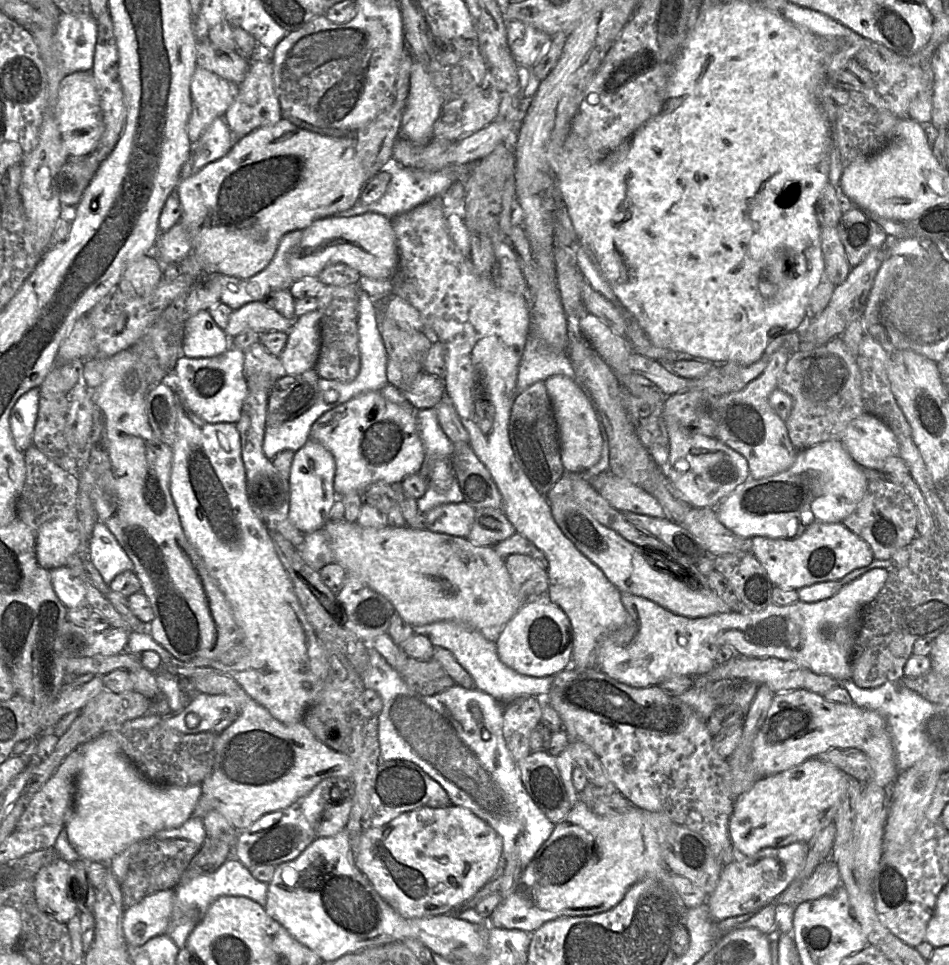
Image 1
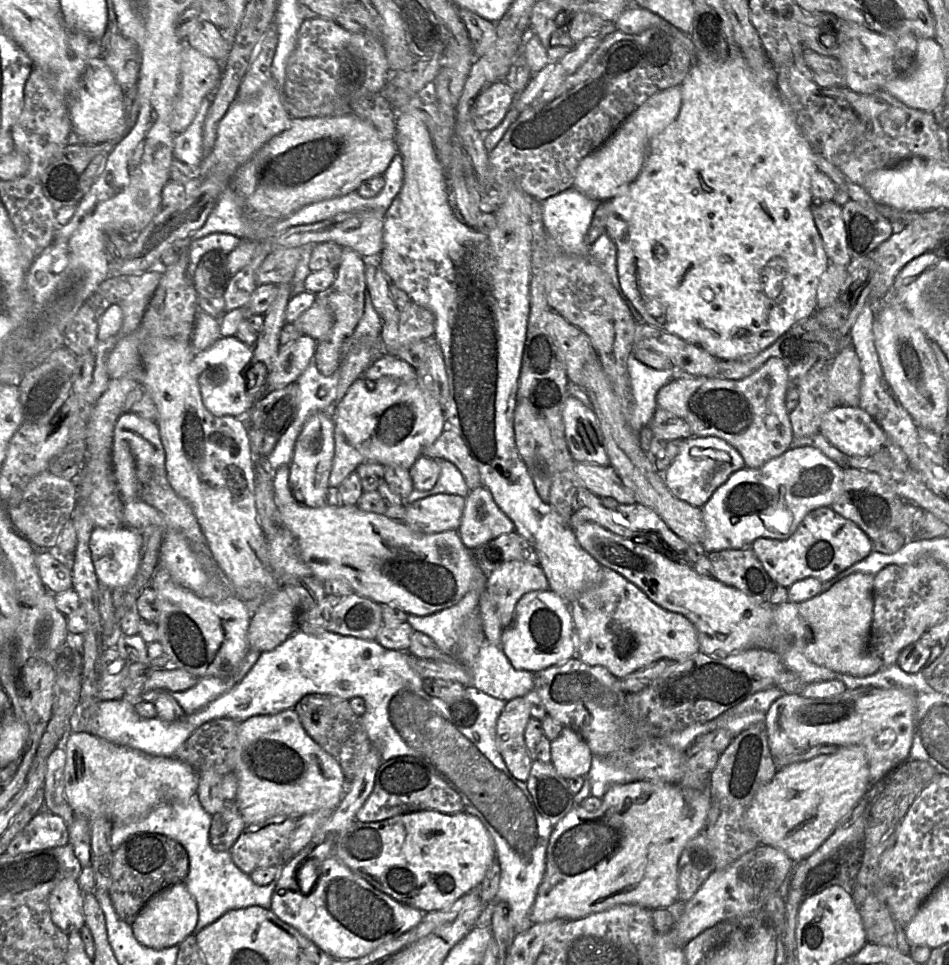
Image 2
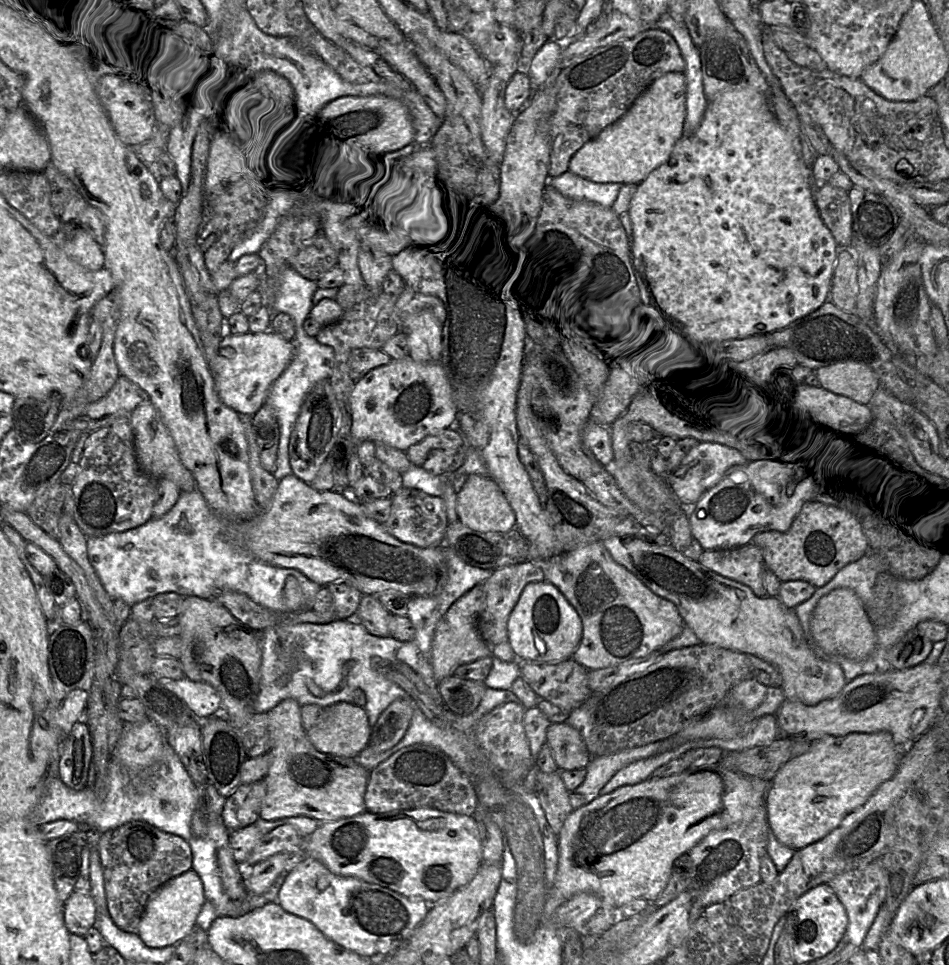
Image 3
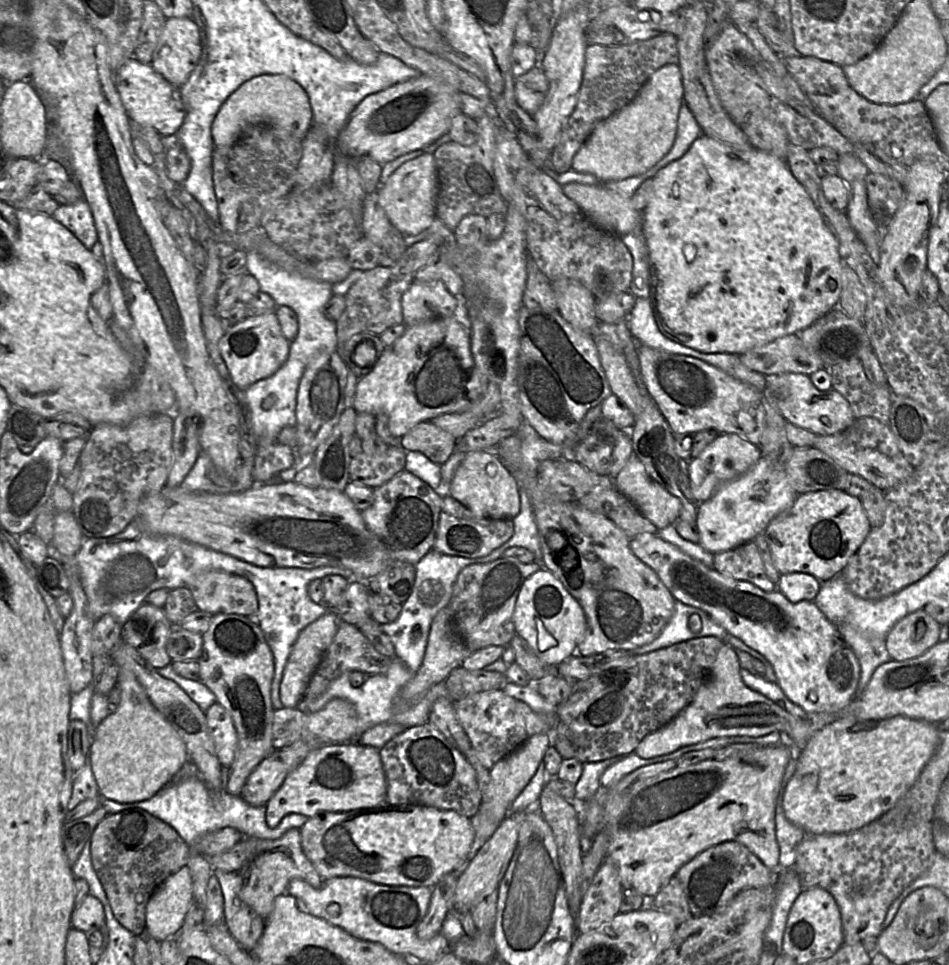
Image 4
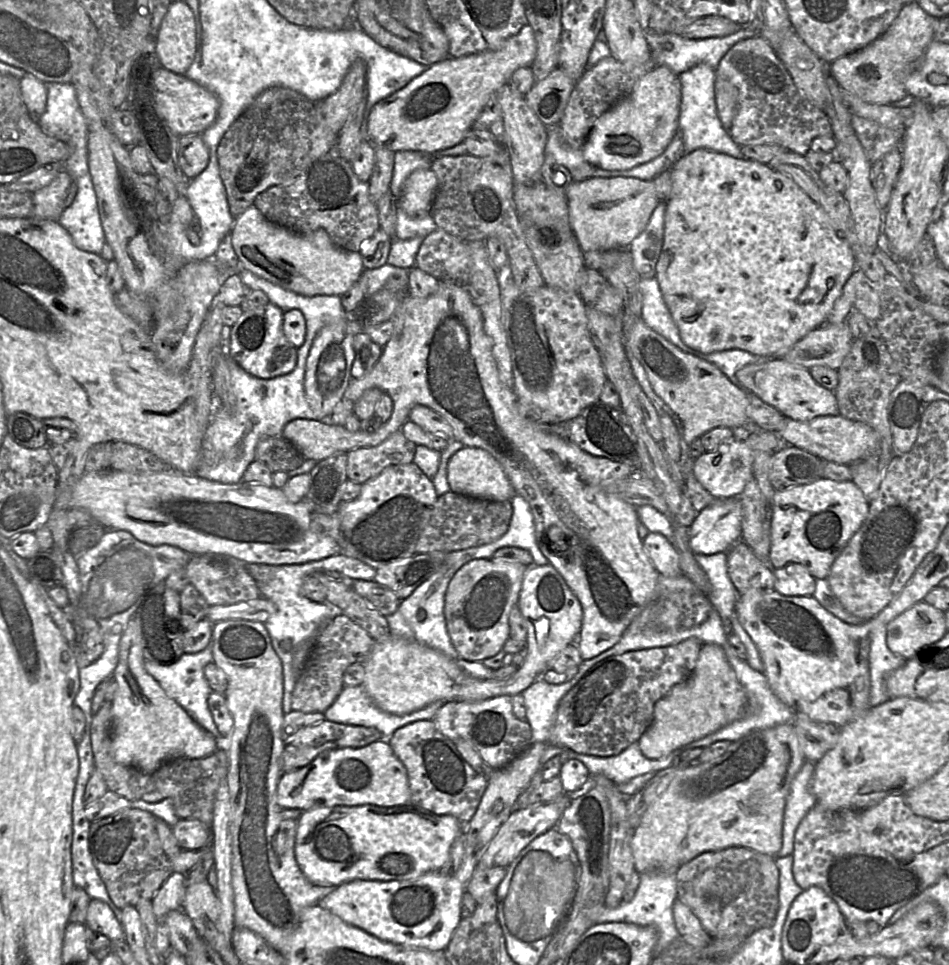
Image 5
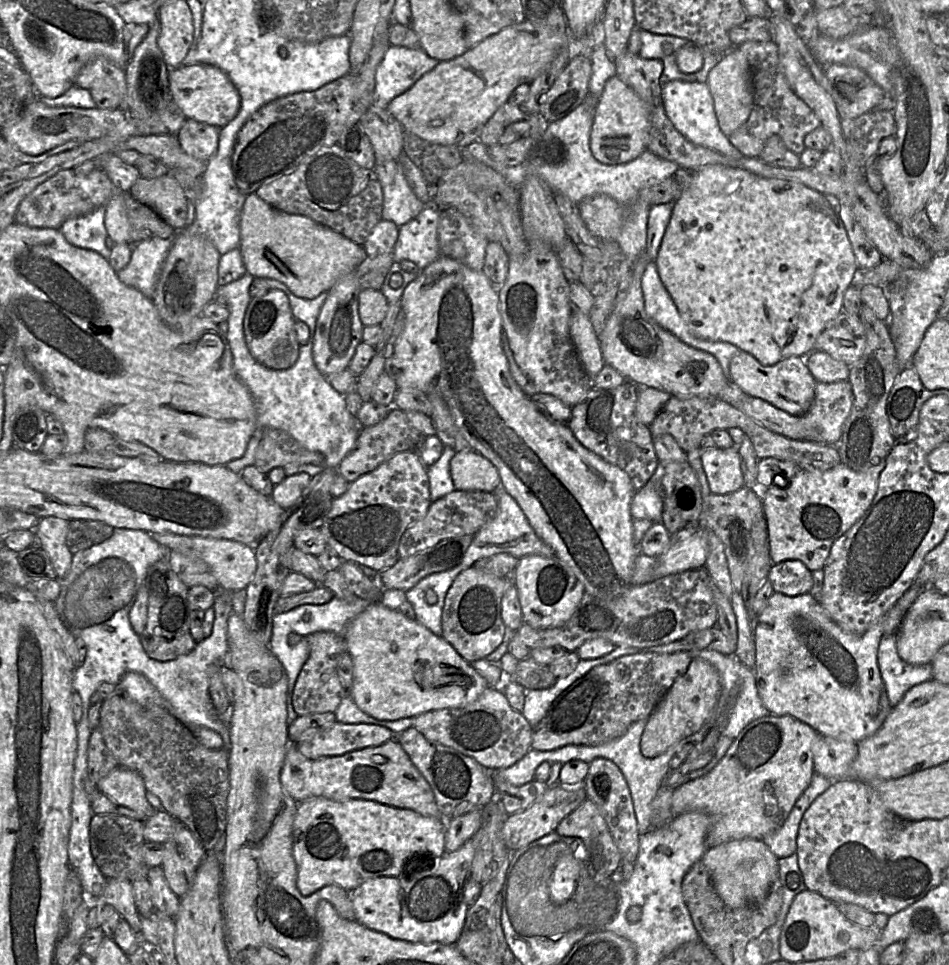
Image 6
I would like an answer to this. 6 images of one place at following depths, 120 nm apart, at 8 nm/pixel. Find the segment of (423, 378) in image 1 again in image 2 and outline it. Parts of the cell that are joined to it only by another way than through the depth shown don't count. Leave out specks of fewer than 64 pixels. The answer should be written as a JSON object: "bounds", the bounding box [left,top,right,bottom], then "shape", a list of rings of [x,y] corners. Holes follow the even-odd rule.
{"bounds":[362,353,417,381],"shape":[[[383,353],[363,372],[362,376],[366,379],[377,380],[382,377],[397,378],[404,381],[417,381],[417,371],[400,359],[398,356]]]}

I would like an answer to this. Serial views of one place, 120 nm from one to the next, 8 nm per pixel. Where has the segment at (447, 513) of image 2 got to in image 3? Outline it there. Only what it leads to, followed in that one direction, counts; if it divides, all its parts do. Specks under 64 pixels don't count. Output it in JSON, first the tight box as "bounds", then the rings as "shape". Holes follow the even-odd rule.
{"bounds":[383,487,448,548],"shape":[[[402,487],[391,498],[390,515],[383,523],[389,534],[420,548],[441,545],[448,526],[445,504],[441,496],[432,496],[418,489]]]}

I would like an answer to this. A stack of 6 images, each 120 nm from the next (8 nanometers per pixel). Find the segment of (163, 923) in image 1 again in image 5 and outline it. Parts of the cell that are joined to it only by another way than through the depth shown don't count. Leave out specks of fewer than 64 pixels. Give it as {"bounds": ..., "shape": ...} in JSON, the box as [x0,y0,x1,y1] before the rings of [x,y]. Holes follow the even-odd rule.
{"bounds":[152,872,187,922],"shape":[[[173,872],[152,898],[153,912],[160,922],[165,915],[175,909],[182,909],[187,887],[187,874]]]}

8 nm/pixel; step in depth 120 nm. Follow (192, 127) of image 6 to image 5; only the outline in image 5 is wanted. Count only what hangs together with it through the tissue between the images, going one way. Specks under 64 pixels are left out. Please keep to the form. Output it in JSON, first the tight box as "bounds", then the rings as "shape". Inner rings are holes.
{"bounds":[177,134,209,179],"shape":[[[187,134],[179,137],[177,160],[181,171],[189,179],[195,178],[209,162],[209,150],[201,134]]]}

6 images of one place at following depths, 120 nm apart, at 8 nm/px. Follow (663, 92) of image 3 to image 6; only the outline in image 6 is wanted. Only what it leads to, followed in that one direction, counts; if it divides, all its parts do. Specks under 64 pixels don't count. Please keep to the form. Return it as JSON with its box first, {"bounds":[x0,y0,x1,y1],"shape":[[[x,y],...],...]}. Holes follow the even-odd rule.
{"bounds":[590,75,649,165],"shape":[[[618,75],[605,84],[595,111],[590,148],[596,160],[607,165],[627,163],[647,150],[649,113],[644,101]]]}

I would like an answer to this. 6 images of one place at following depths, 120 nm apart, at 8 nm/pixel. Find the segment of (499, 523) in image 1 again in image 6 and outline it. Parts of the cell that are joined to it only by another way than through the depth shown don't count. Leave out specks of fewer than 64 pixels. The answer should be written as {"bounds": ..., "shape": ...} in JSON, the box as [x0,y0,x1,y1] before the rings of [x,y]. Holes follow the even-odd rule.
{"bounds":[450,450,501,492],"shape":[[[474,450],[457,452],[450,462],[455,490],[494,492],[501,479],[497,468]]]}

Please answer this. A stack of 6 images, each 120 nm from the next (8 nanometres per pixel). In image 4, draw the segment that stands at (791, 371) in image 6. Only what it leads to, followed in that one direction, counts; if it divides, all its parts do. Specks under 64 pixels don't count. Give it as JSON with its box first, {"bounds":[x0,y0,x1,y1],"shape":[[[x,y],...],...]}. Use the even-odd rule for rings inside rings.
{"bounds":[762,373,856,435],"shape":[[[783,373],[764,376],[765,388],[762,393],[765,400],[777,409],[787,422],[797,427],[816,435],[833,435],[848,428],[856,419],[845,398],[833,389],[818,390],[808,375]]]}

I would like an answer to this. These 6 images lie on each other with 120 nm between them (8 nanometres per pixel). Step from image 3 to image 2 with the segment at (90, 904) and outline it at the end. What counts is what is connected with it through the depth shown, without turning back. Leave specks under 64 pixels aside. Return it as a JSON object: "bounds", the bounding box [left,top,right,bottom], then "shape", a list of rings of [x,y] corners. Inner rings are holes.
{"bounds":[48,879,86,935],"shape":[[[64,879],[51,891],[48,898],[51,919],[67,935],[86,924],[83,911],[84,892],[77,880]]]}

